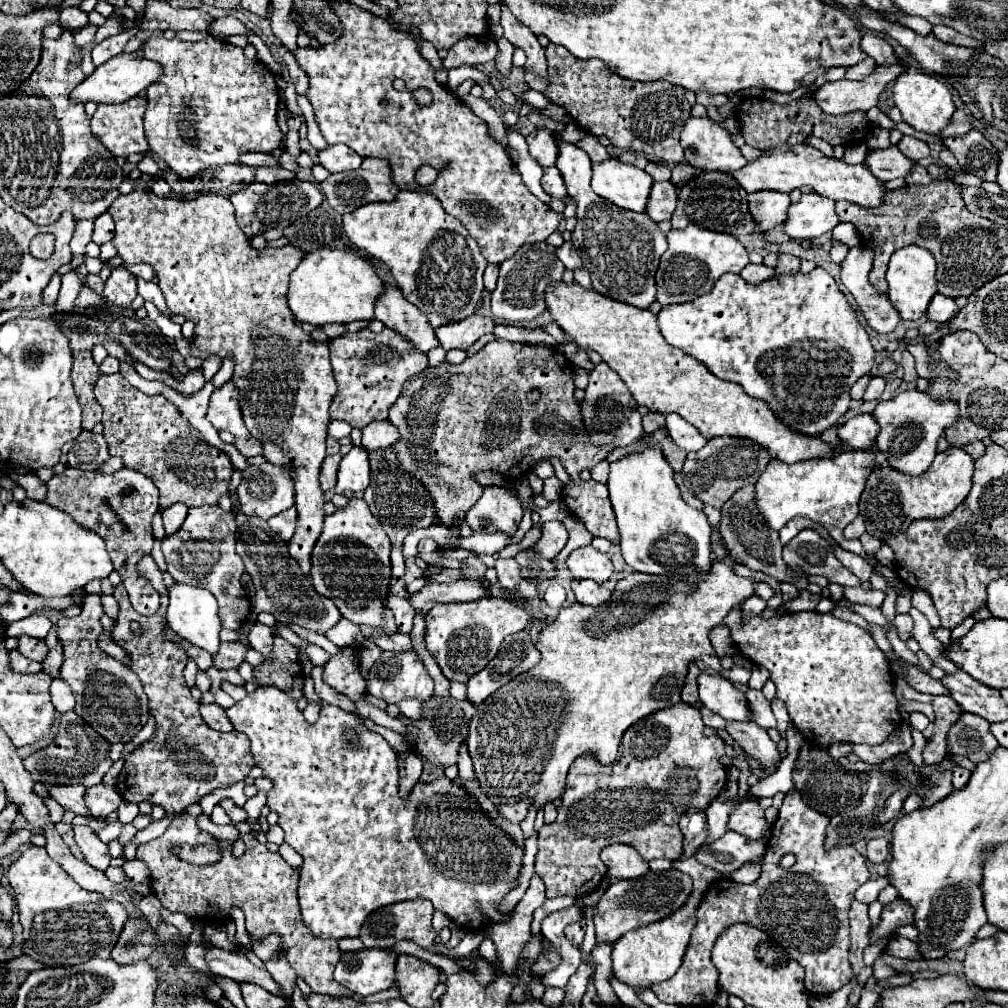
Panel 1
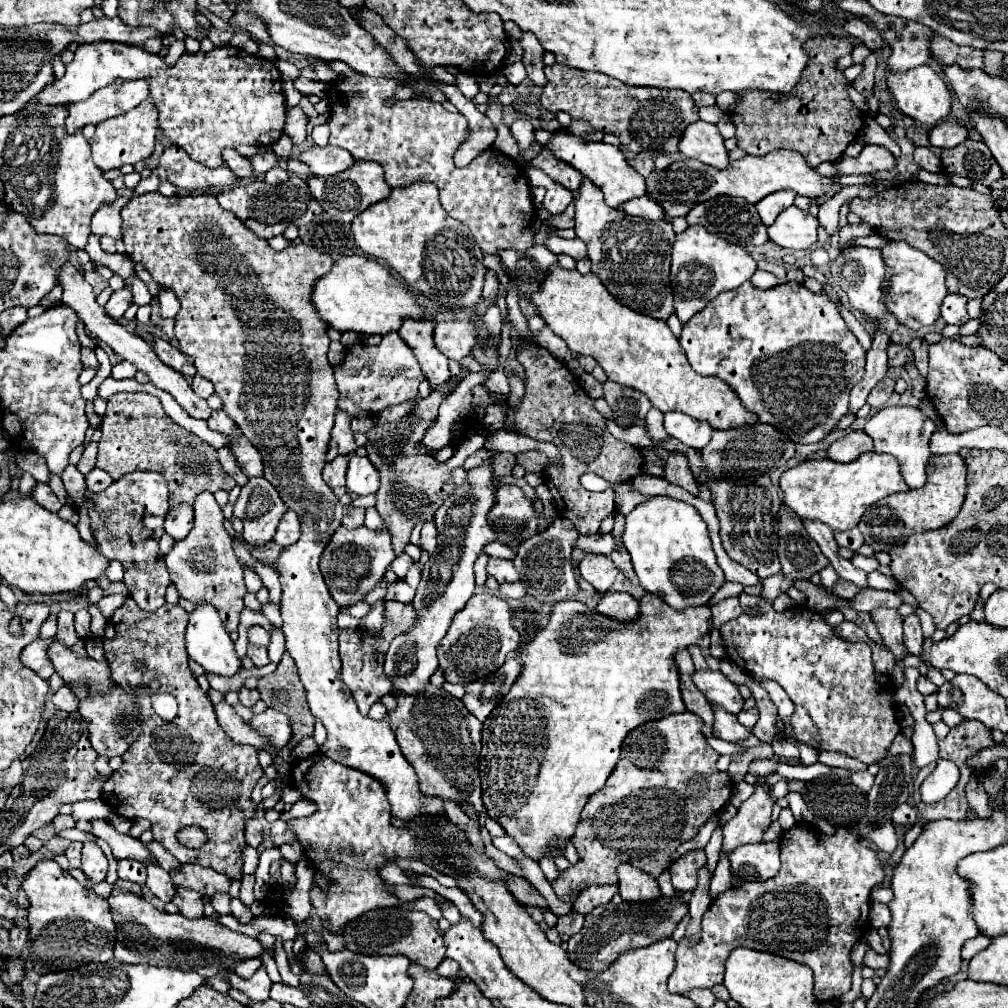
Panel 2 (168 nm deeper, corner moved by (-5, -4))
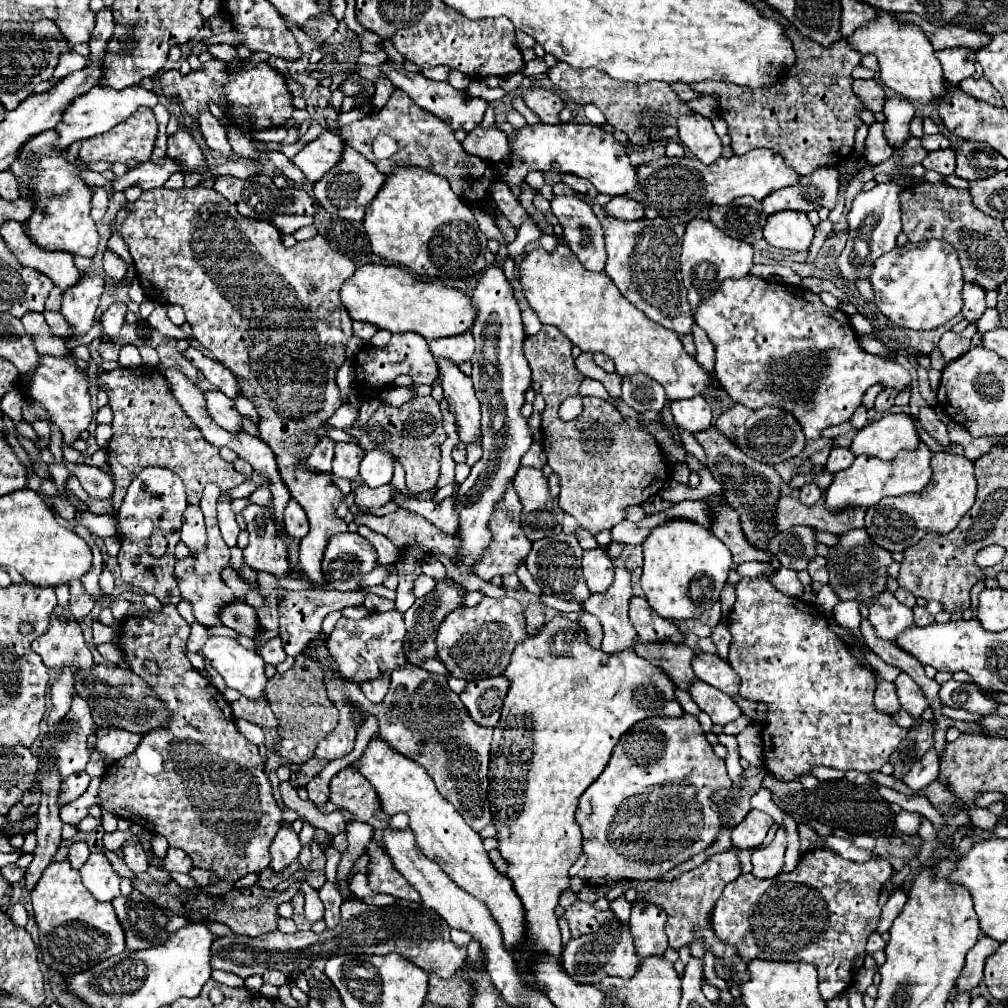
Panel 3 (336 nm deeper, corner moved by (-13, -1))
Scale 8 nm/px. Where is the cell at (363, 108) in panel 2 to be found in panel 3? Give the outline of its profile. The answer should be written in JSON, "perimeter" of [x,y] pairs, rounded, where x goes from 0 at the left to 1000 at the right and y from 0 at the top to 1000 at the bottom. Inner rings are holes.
{"perimeter":[[[389,92],[389,96],[385,98],[383,106],[377,112],[373,114],[367,112],[357,120],[339,126],[337,136],[341,138],[341,142],[345,142],[363,158],[367,158],[373,164],[373,168],[381,174],[385,174],[385,170],[393,166],[419,166],[425,168],[427,172],[442,176],[448,184],[448,189],[454,195],[460,195],[464,203],[478,201],[478,197],[486,191],[488,180],[492,178],[492,170],[486,162],[478,160],[476,156],[464,154],[458,148],[458,144],[452,140],[448,126],[437,120],[435,116],[431,116],[429,112],[421,110],[419,106],[415,106],[403,92]],[[377,132],[383,132],[395,140],[395,152],[389,154],[387,158],[373,158],[369,152],[369,140]]]}

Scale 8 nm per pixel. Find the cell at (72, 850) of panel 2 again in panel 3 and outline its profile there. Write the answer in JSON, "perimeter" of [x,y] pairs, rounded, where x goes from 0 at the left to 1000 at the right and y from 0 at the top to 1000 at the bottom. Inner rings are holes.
{"perimeter":[[[77,834],[77,836],[71,836],[69,846],[67,846],[67,854],[69,854],[69,858],[71,858],[73,862],[79,862],[79,860],[85,856],[87,848],[89,848],[89,844],[87,844],[85,836]]]}

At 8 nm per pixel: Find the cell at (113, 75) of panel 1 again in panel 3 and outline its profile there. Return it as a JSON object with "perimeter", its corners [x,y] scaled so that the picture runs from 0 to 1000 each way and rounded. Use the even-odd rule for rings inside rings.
{"perimeter":[[[133,84],[133,86],[125,86],[121,90],[113,90],[109,86],[91,86],[85,94],[79,94],[75,96],[67,108],[63,110],[60,122],[54,126],[54,130],[58,132],[58,138],[56,138],[56,146],[58,150],[65,150],[71,142],[75,140],[81,140],[81,138],[89,138],[89,136],[95,136],[95,134],[101,134],[105,130],[109,130],[113,124],[117,124],[119,120],[127,118],[137,106],[153,106],[157,102],[157,94],[139,86],[139,84]]]}

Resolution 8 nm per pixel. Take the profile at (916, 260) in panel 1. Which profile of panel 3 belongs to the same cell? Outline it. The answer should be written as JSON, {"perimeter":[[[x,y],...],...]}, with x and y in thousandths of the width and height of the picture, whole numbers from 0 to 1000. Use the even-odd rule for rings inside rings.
{"perimeter":[[[923,237],[913,239],[911,245],[895,245],[895,249],[889,253],[889,247],[879,251],[875,257],[869,257],[865,271],[861,273],[861,279],[867,287],[867,301],[871,309],[881,314],[887,322],[899,324],[899,326],[929,326],[948,314],[954,309],[954,265],[948,253],[948,247],[937,239],[937,237]]]}

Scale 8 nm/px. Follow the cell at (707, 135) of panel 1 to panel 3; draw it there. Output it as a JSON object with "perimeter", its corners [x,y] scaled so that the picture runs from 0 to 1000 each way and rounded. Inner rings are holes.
{"perimeter":[[[687,112],[687,114],[679,114],[679,118],[675,118],[671,126],[673,126],[675,142],[683,146],[685,152],[688,152],[696,162],[704,164],[714,156],[716,142],[704,118],[692,112]]]}

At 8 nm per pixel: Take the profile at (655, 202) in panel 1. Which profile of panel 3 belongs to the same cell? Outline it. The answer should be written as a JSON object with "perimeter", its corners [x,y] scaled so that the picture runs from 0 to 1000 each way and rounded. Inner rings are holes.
{"perimeter":[[[611,195],[605,201],[601,201],[597,207],[603,209],[609,217],[617,217],[617,219],[631,219],[639,215],[639,205],[633,199],[621,195]]]}

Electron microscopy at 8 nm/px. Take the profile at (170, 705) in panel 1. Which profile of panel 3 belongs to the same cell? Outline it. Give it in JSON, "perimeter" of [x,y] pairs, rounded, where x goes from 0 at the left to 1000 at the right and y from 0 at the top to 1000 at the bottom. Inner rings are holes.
{"perimeter":[[[163,600],[159,608],[121,616],[119,644],[129,656],[131,666],[145,674],[167,699],[171,715],[167,721],[143,729],[131,749],[105,763],[97,781],[97,801],[143,820],[151,828],[165,830],[169,840],[185,844],[194,860],[212,864],[220,874],[236,874],[246,866],[256,866],[268,858],[268,838],[280,814],[278,801],[270,791],[270,779],[262,767],[256,741],[234,723],[230,701],[224,697],[220,688],[185,654],[183,642],[187,630],[188,620],[177,610],[175,600]],[[143,654],[153,656],[159,662],[159,668],[149,670],[143,664]]]}

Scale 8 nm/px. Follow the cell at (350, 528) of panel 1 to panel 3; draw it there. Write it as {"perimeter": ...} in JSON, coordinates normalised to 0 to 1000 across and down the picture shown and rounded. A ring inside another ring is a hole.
{"perimeter":[[[355,529],[331,531],[319,555],[323,578],[335,586],[353,586],[359,570],[373,563],[373,545]]]}

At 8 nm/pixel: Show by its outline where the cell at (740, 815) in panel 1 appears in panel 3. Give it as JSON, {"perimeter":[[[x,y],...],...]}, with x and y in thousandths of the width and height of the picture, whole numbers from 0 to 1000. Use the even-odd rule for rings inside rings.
{"perimeter":[[[744,805],[740,813],[726,824],[726,838],[730,842],[750,842],[758,836],[764,820],[766,820],[766,811],[756,805]]]}

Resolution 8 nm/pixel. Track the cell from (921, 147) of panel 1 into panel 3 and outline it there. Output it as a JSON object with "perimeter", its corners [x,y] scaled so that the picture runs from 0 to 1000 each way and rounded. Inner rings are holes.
{"perimeter":[[[937,148],[937,150],[925,150],[917,156],[915,160],[917,168],[927,168],[933,174],[942,174],[948,168],[948,154],[944,148]]]}

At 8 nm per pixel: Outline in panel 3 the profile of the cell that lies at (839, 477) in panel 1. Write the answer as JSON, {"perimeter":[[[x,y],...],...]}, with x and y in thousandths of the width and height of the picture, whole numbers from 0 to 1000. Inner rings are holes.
{"perimeter":[[[915,438],[911,439],[909,447],[893,447],[893,451],[889,451],[885,457],[873,457],[863,451],[853,451],[841,465],[827,469],[825,481],[819,485],[819,503],[823,507],[835,507],[839,503],[865,503],[875,493],[915,487],[925,473],[925,451],[927,449]]]}

